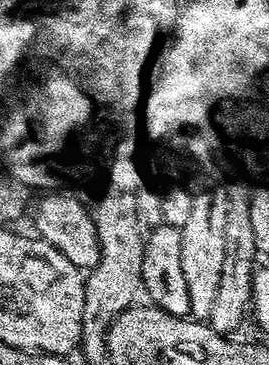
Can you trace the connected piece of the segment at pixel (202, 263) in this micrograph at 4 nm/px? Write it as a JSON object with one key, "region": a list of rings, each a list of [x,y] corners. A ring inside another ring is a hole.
{"region":[[[218,189],[217,192],[205,191],[194,198],[191,221],[181,231],[183,273],[187,277],[187,293],[191,297],[189,309],[201,321],[208,320],[221,292],[226,225],[225,193],[224,190]]]}

